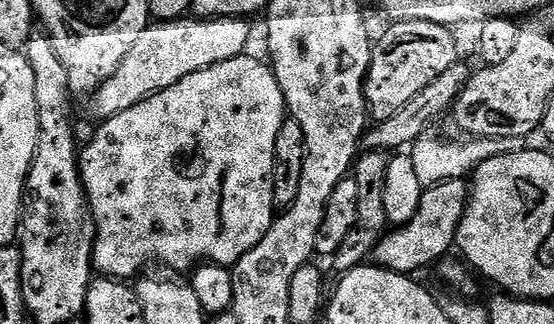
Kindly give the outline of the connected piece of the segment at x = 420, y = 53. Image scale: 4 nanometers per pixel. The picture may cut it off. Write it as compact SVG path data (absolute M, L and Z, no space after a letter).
M395 33L392 37L383 37L377 40L371 47L371 62L367 67L367 77L363 80L363 100L365 102L366 112L369 114L372 122L378 123L389 119L389 115L397 115L413 95L421 95L433 79L437 79L447 70L449 58L447 58L447 49L439 41L434 41L431 37L414 37L411 33Z

